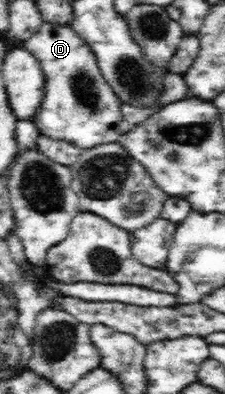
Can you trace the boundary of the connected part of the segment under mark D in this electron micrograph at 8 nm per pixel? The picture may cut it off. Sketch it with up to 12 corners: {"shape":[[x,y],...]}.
{"shape":[[70,24],[22,42],[44,71],[33,122],[82,149],[120,138],[121,100]]}

